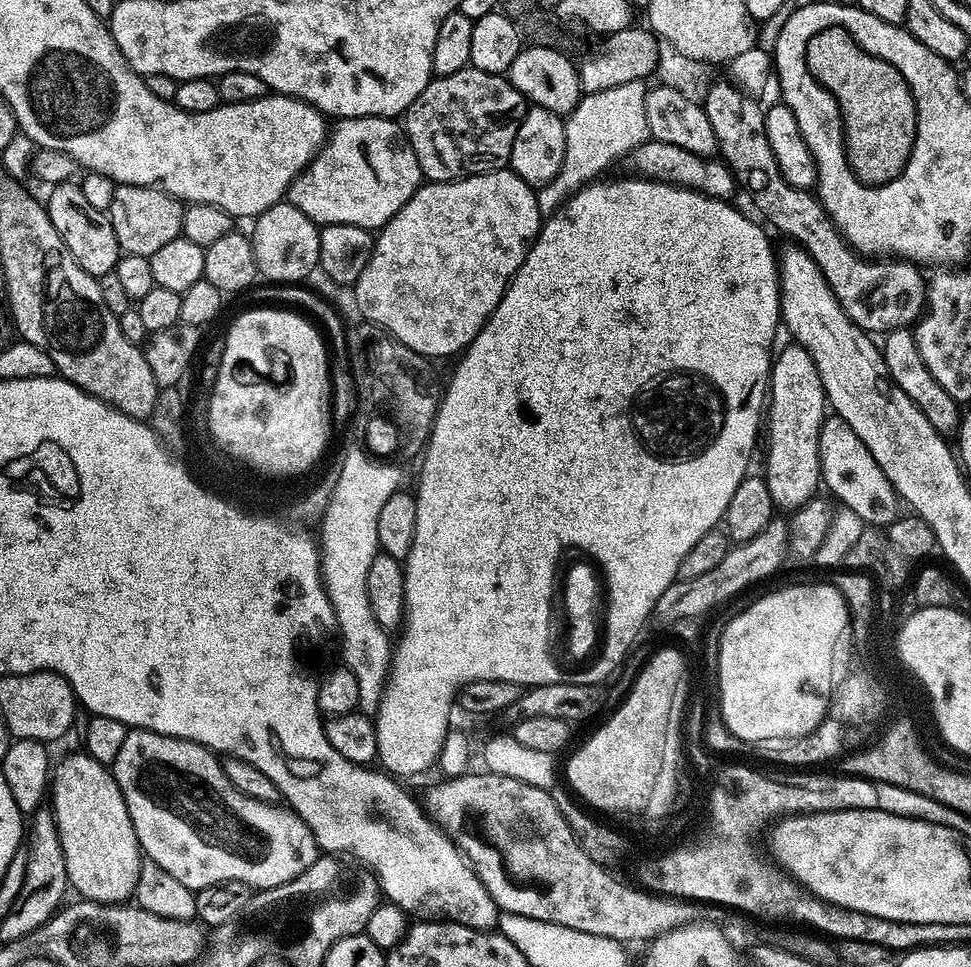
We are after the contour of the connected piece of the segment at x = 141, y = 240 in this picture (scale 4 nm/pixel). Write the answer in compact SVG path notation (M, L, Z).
M121 184L115 190L112 205L107 205L106 211L112 219L121 253L151 258L155 252L162 250L162 246L166 246L166 242L176 240L183 233L185 205L169 192L133 184Z

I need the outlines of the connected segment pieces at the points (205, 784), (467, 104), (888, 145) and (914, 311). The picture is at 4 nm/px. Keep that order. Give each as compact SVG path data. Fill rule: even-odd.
M144 728L129 731L126 742L122 742L122 750L118 750L118 758L110 765L110 771L116 777L118 786L124 795L126 806L130 810L130 822L134 822L134 830L140 843L141 853L147 859L153 860L156 864L162 866L164 870L169 871L170 874L174 874L174 878L178 878L178 882L182 882L182 886L193 890L216 885L227 885L234 880L241 880L244 884L251 884L253 889L263 890L274 886L282 886L286 882L298 878L298 874L306 871L316 861L318 855L318 845L310 826L306 826L306 822L301 816L296 815L287 807L264 804L262 801L256 801L254 797L244 796L242 790L236 789L232 784L231 775L226 771L225 765L224 768L220 765L220 760L221 757L213 752L211 748L204 748L200 744L195 744L193 740L179 740L173 736L147 732Z
M469 66L454 74L429 79L422 94L418 94L416 101L403 113L402 127L420 162L421 173L432 182L451 182L476 176L479 172L495 172L497 168L509 167L514 138L525 111L525 98L511 80Z
M827 27L814 34L807 43L806 62L811 76L837 99L840 106L843 124L836 128L836 136L840 136L840 160L844 160L844 172L848 172L852 184L864 188L864 192L888 192L888 188L896 184L896 172L903 174L906 170L914 140L912 128L917 126L916 104L908 83L894 66L862 50L842 27Z
M858 256L852 262L842 264L836 272L823 272L832 295L854 324L865 331L888 332L896 327L907 327L913 323L924 309L926 290L925 277L915 265L897 260L886 266L866 264ZM876 280L879 280L876 283Z

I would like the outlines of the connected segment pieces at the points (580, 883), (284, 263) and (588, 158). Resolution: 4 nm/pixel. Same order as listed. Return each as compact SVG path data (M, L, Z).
M480 770L477 776L474 774L462 775L457 778L445 781L446 784L436 784L428 792L428 804L426 800L426 808L435 818L436 822L452 837L456 846L464 853L472 869L478 874L478 878L486 886L488 893L492 895L496 902L497 908L505 912L513 912L514 914L524 914L526 918L534 918L542 922L550 922L558 926L566 926L570 930L582 930L586 934L598 934L602 938L610 938L611 940L619 940L621 942L629 942L628 940L644 940L643 942L651 942L656 937L666 934L670 930L678 930L687 924L703 924L705 922L723 921L726 915L725 909L720 906L705 906L700 902L693 902L683 898L665 898L660 894L649 894L647 891L639 892L636 888L631 888L628 884L623 884L620 880L615 880L610 873L607 872L603 863L596 863L583 850L579 839L571 832L570 826L567 824L566 818L559 812L558 806L554 802L551 791L549 789L539 789L538 786L527 785L518 778L503 777L502 774L496 774L487 770Z
M281 202L270 206L261 216L255 217L254 224L256 229L250 232L250 239L256 255L256 267L265 281L300 282L303 281L303 276L317 271L320 263L320 228L306 214L302 214L302 210L287 202Z
M645 81L623 83L610 90L587 93L580 103L569 113L564 126L566 150L560 171L550 183L541 185L536 192L541 215L553 215L572 193L591 183L602 170L614 160L641 147L651 139L649 122L646 119L645 94L648 86Z

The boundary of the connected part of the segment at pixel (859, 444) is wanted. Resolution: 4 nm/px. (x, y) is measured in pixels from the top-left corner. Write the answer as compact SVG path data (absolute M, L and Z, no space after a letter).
M835 414L820 425L820 470L823 487L828 487L841 500L839 503L853 511L865 525L889 526L901 515L902 501L896 494L896 487L886 478L882 466L878 466L874 454L866 450L862 438Z

